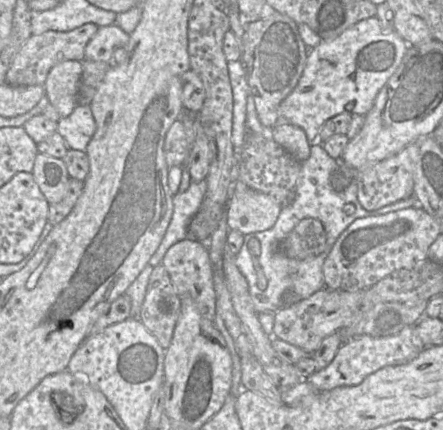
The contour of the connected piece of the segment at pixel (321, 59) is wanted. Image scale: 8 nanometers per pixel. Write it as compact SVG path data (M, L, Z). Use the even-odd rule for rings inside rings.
M376 16L356 23L330 41L321 41L309 49L307 62L297 85L281 102L279 122L299 126L306 133L310 146L322 146L324 141L317 140L322 125L343 112L366 115L371 110L378 92L395 73L408 49L407 42L395 30L385 30Z

